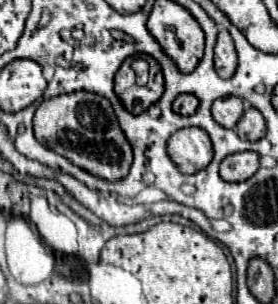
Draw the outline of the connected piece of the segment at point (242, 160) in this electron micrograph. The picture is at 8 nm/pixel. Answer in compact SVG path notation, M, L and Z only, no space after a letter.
M241 151L227 155L221 161L221 177L225 181L245 181L259 169L259 155L255 151Z

